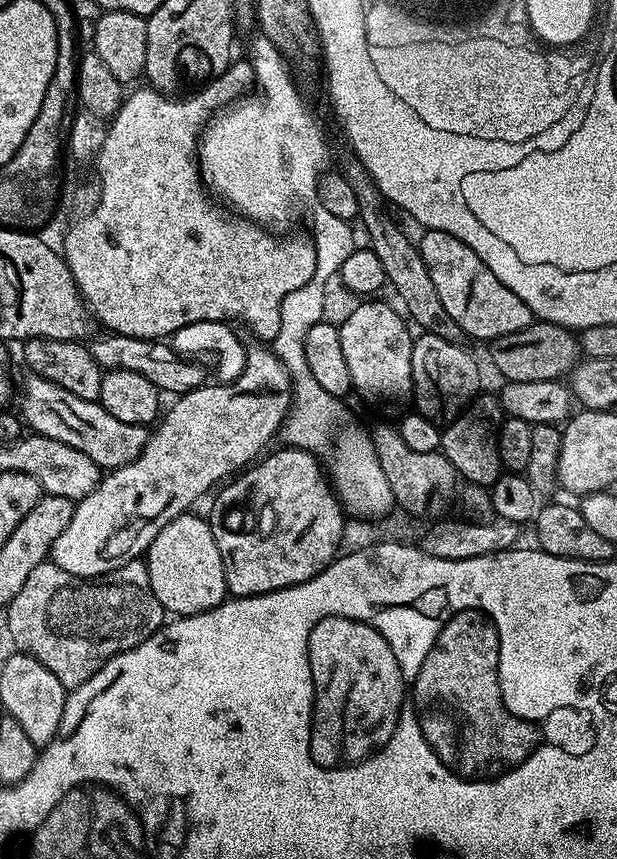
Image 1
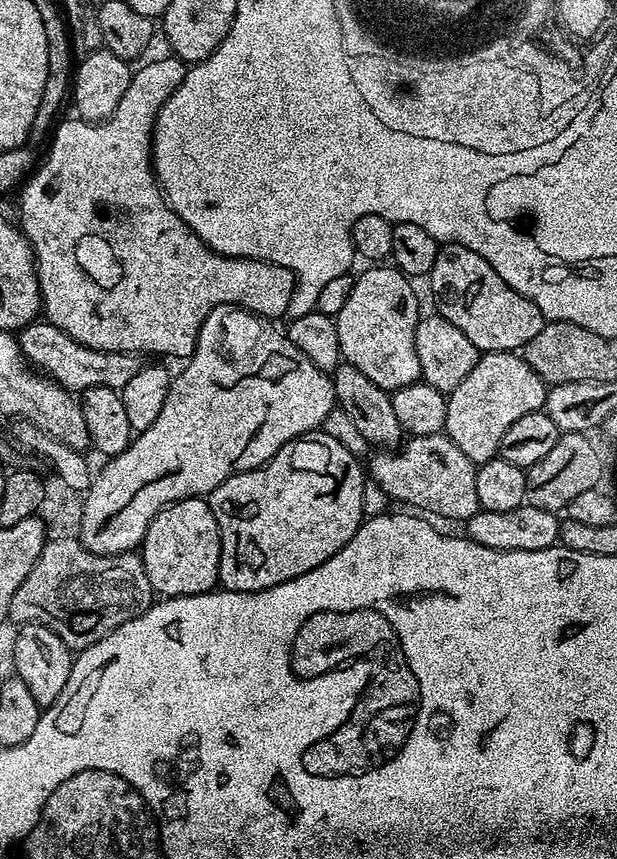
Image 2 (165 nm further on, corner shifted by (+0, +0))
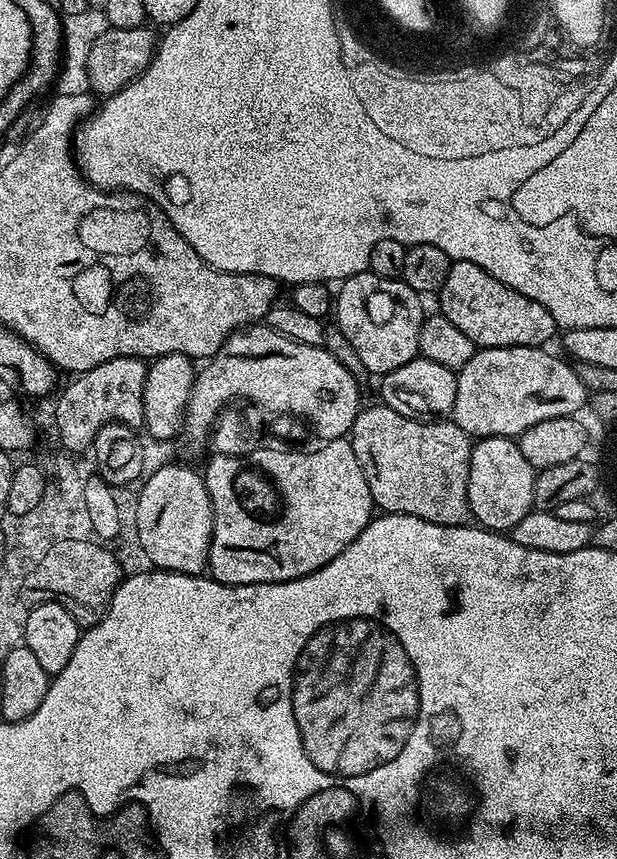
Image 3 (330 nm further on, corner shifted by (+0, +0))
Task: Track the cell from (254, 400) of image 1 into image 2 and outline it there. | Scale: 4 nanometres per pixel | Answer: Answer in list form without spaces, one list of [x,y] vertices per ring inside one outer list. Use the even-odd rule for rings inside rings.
[[[236,304],[214,306],[214,310],[210,310],[210,314],[206,314],[206,318],[200,327],[200,335],[196,338],[196,349],[192,351],[190,359],[185,363],[189,364],[180,373],[175,373],[172,376],[172,384],[168,387],[166,402],[162,405],[162,411],[158,413],[158,418],[154,418],[154,426],[150,426],[145,432],[139,433],[122,454],[111,457],[105,463],[108,465],[100,473],[98,471],[95,473],[94,479],[83,497],[78,539],[88,552],[102,554],[103,556],[117,556],[123,552],[139,549],[144,543],[144,535],[150,526],[150,522],[165,506],[191,496],[207,497],[233,472],[245,472],[251,468],[259,468],[279,448],[286,446],[286,442],[297,440],[299,436],[304,436],[308,432],[315,432],[323,425],[324,419],[337,407],[331,375],[318,370],[318,366],[314,366],[314,362],[310,362],[310,358],[306,358],[306,354],[302,354],[302,350],[298,350],[298,346],[289,342],[287,335],[281,329],[279,332],[272,324],[275,323],[255,316],[248,309],[239,308]]]

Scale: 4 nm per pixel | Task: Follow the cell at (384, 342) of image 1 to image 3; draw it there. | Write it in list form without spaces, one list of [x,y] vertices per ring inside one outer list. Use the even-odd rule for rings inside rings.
[[[366,271],[343,281],[339,288],[334,296],[334,323],[346,334],[352,347],[358,352],[365,373],[376,372],[377,377],[382,377],[390,370],[398,370],[398,366],[406,366],[406,362],[417,359],[420,327],[424,325],[426,311],[420,305],[421,297],[410,285],[405,284],[403,279],[391,280]]]

